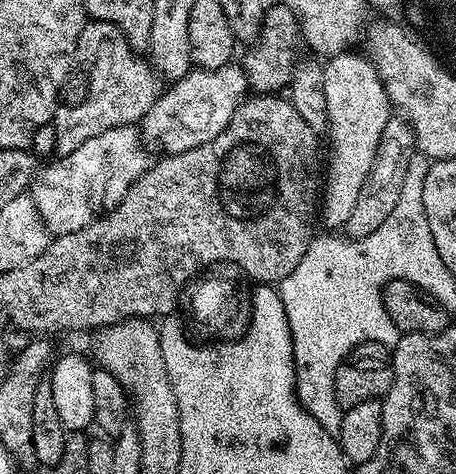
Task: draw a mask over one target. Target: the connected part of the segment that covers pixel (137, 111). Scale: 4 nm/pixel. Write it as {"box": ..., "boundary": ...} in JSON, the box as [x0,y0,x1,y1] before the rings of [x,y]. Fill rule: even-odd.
{"box":[56,19,163,156],"boundary":[[[94,19],[86,22],[85,28],[79,33],[75,59],[89,78],[89,88],[74,107],[67,108],[65,112],[62,110],[56,116],[58,156],[75,153],[83,141],[91,141],[91,137],[99,137],[99,133],[107,133],[107,129],[140,124],[147,109],[155,105],[157,96],[163,90],[162,80],[150,60],[139,57],[138,52],[125,40],[123,32],[107,21]]]}

